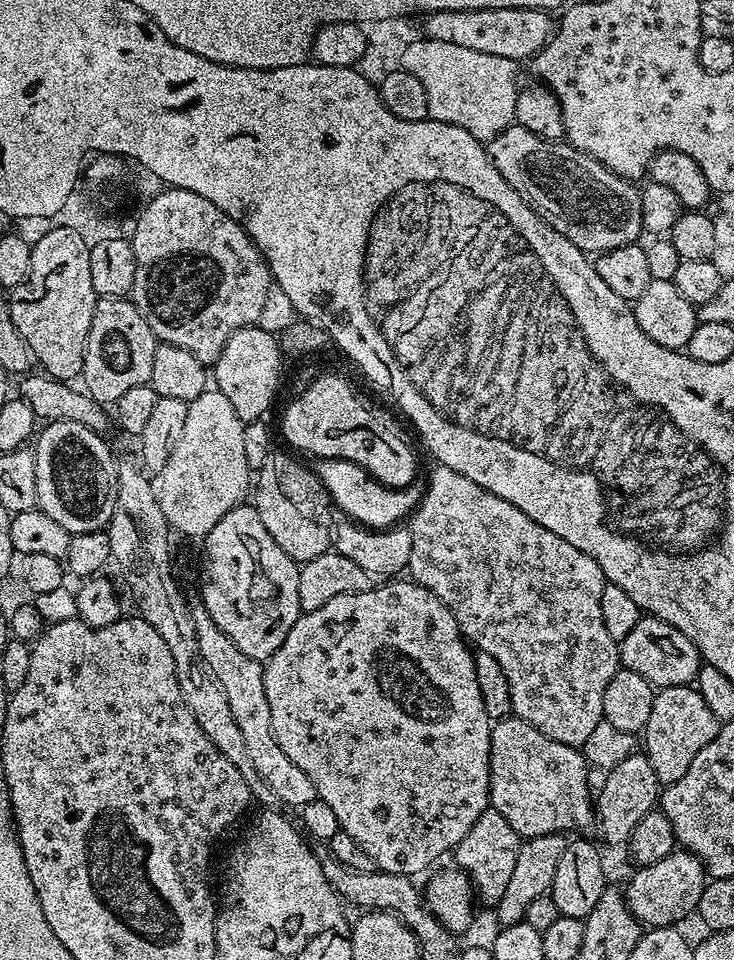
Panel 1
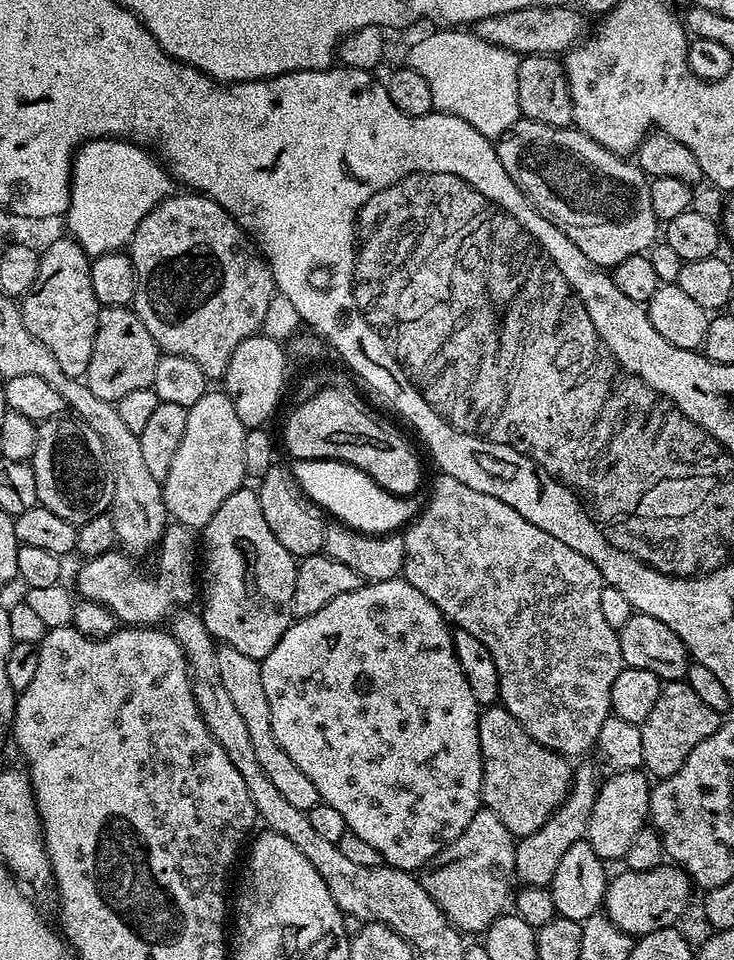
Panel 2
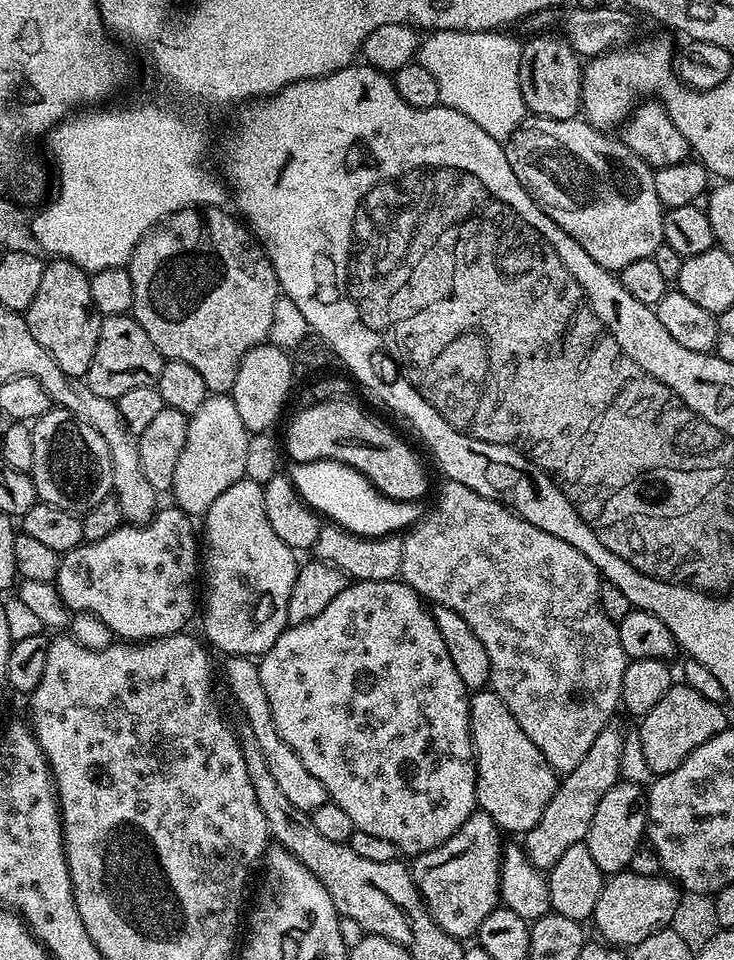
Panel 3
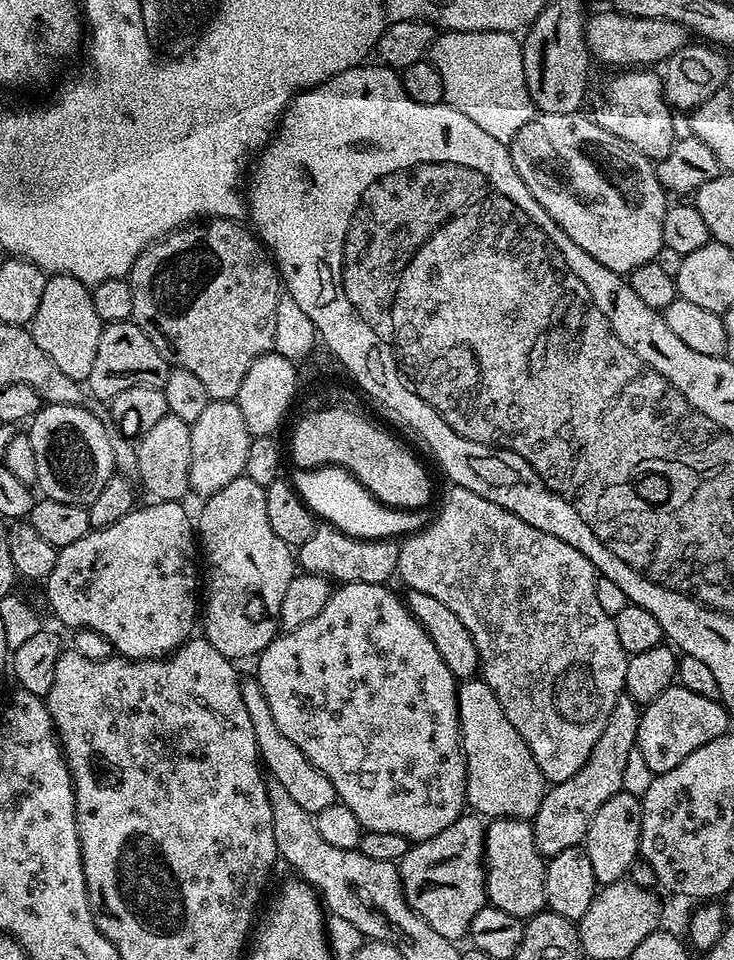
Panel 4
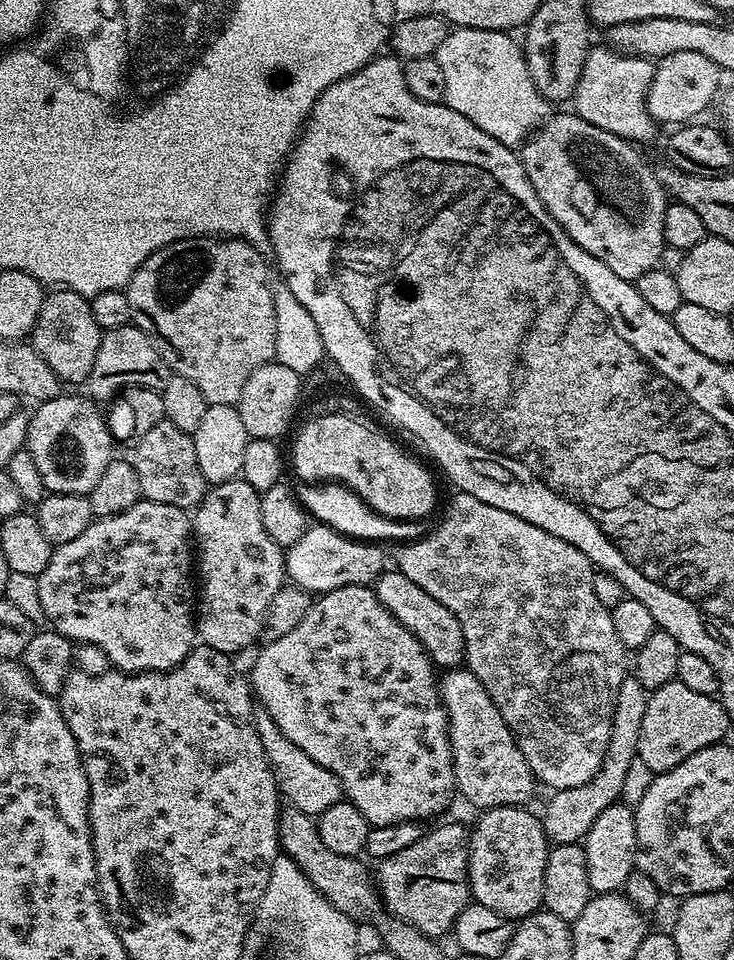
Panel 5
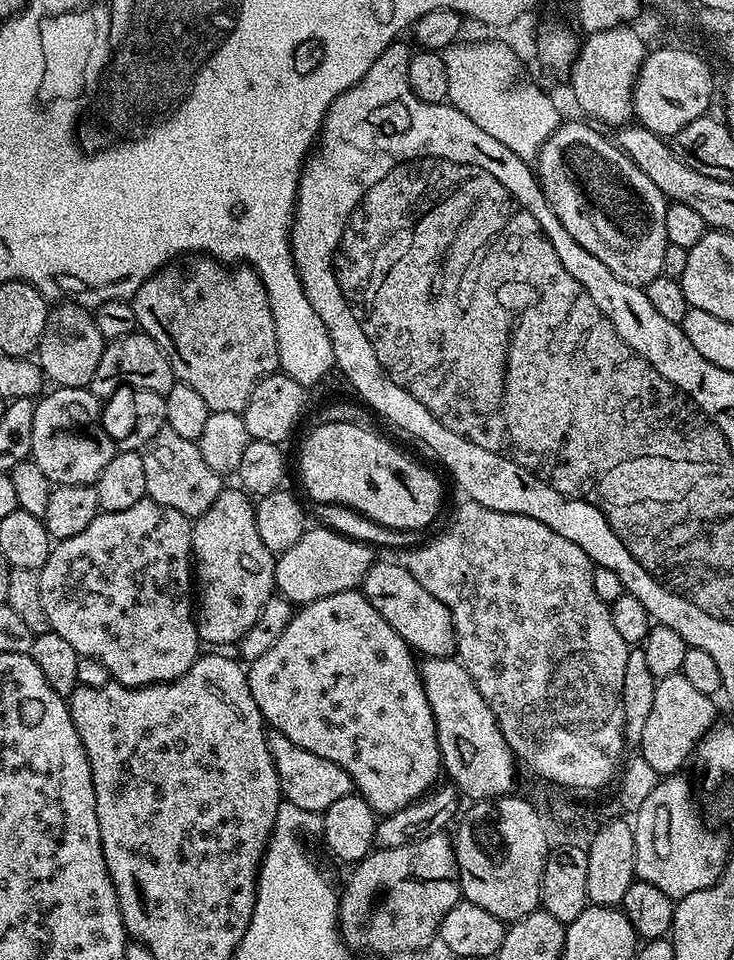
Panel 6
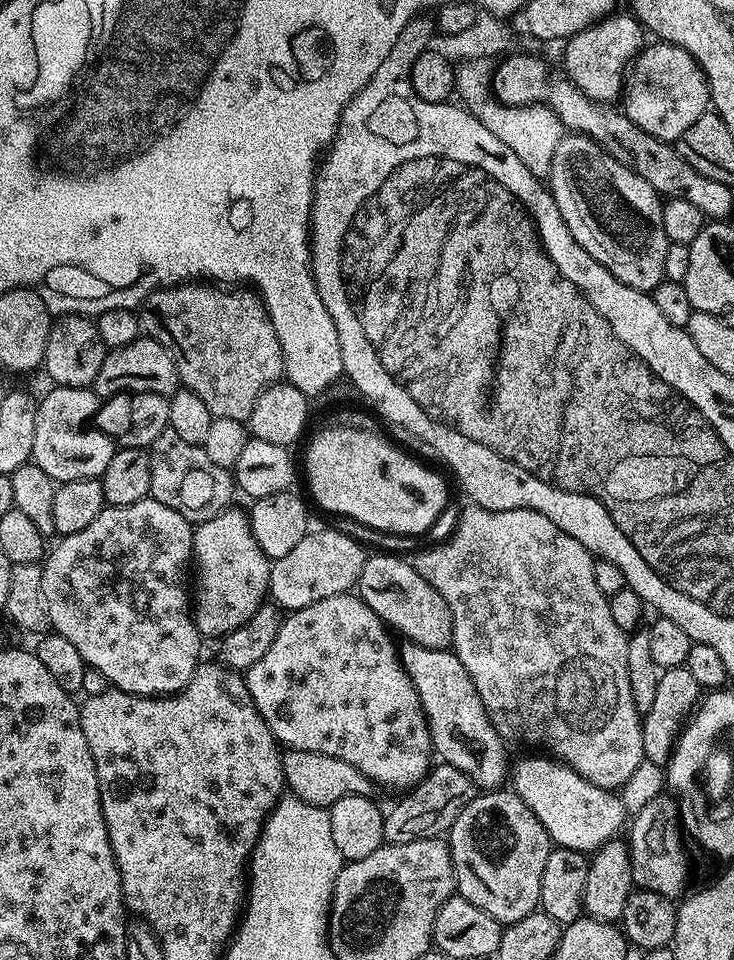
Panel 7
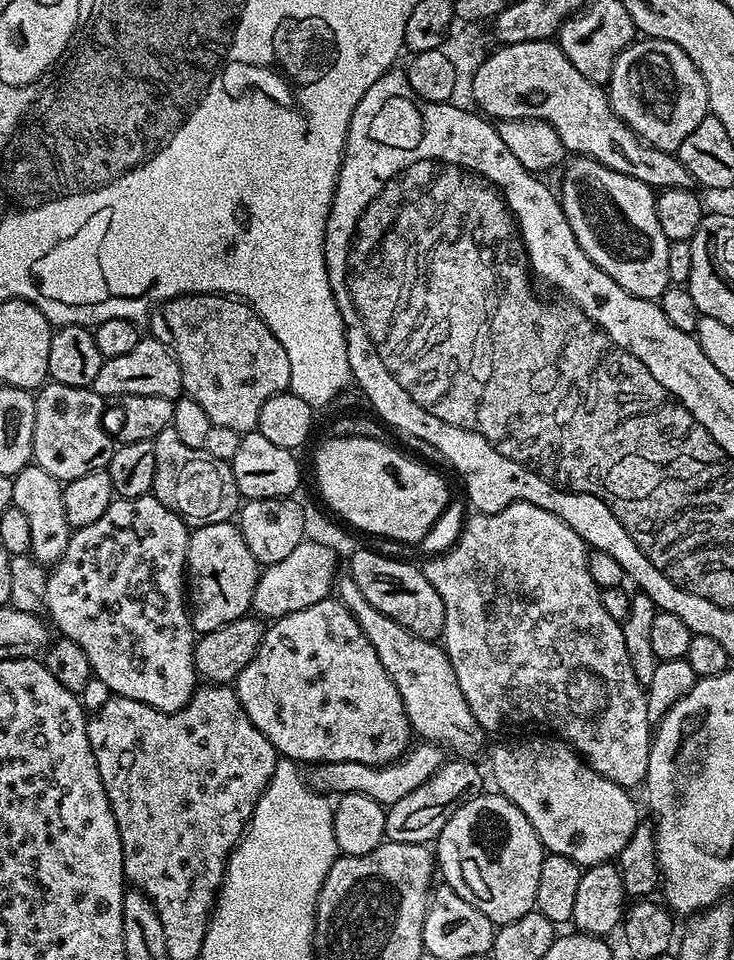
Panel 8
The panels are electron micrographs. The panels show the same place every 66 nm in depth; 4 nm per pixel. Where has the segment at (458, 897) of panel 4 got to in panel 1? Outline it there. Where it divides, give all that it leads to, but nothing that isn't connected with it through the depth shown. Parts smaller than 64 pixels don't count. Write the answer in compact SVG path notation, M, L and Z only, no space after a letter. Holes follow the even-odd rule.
M486 811L470 826L470 834L458 842L454 850L455 867L467 874L472 881L472 887L475 895L480 896L488 903L488 906L494 906L502 898L506 886L510 882L514 871L514 861L518 859L518 850L522 843L522 837L502 818L502 814L494 811Z

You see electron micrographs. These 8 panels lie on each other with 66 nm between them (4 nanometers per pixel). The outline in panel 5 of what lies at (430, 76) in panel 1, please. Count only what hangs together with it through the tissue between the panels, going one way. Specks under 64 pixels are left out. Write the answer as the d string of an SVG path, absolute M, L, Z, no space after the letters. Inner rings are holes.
M453 27L446 42L438 46L435 58L446 82L443 103L474 122L490 138L516 150L549 119L550 105L530 78L523 47L508 36L507 31Z

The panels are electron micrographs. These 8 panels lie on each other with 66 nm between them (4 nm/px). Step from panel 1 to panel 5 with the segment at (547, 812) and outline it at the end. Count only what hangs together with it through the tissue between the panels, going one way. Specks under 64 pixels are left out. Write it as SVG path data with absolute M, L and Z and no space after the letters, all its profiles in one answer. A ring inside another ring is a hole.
M461 666L445 671L439 677L440 701L448 715L448 737L452 747L452 761L456 774L456 790L462 797L465 796L476 810L497 808L498 806L514 806L519 808L527 805L528 799L538 789L536 776L530 770L530 762L518 750L514 734L508 729L508 723L502 718L498 706L494 706L494 698L486 694L486 686L478 682L478 678L467 667Z

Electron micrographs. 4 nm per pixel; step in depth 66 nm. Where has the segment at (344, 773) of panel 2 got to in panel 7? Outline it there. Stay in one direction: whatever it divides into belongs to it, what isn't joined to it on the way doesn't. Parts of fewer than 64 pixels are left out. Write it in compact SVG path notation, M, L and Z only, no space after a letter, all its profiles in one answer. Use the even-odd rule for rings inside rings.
M356 594L322 598L322 602L314 602L305 608L289 611L280 621L280 629L274 638L274 643L270 645L270 650L266 650L263 658L254 662L254 666L250 666L246 673L250 698L254 702L258 714L266 722L266 726L270 726L277 741L285 749L310 750L314 754L330 754L330 758L342 758L342 762L350 762L350 766L354 766L354 770L366 774L366 778L370 778L372 783L381 789L407 790L421 783L434 764L432 739L424 711L420 706L420 699L406 670L400 665L400 653L397 645L395 643L392 645L391 639L393 640L393 637L390 635L389 629L376 617L374 610L370 610L370 606L366 606L366 602Z

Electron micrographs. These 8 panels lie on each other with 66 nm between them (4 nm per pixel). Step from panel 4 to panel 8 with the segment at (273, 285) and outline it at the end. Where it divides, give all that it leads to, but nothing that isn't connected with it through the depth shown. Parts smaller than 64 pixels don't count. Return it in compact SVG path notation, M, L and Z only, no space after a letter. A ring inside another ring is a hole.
M219 294L179 296L159 305L151 313L151 320L151 335L167 346L180 364L187 399L198 402L212 424L226 426L226 430L241 434L251 432L256 428L258 414L262 414L262 406L266 406L268 399L289 391L290 358L286 358L282 342L274 338L264 319L243 299Z

